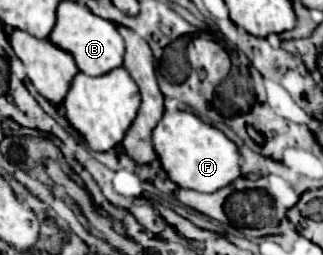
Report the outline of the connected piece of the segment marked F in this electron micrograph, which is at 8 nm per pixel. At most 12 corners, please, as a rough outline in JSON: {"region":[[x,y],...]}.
{"region":[[164,112],[152,144],[168,178],[216,192],[238,148],[192,112]]}

